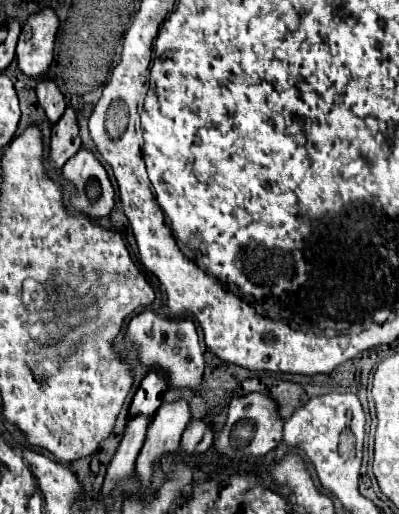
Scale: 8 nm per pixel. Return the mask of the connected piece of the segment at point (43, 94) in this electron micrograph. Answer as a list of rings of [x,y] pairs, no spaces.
[[[42,79],[36,85],[36,95],[38,95],[38,103],[44,107],[50,123],[56,123],[66,109],[66,101],[64,101],[64,95],[60,93],[58,85],[52,79]]]

